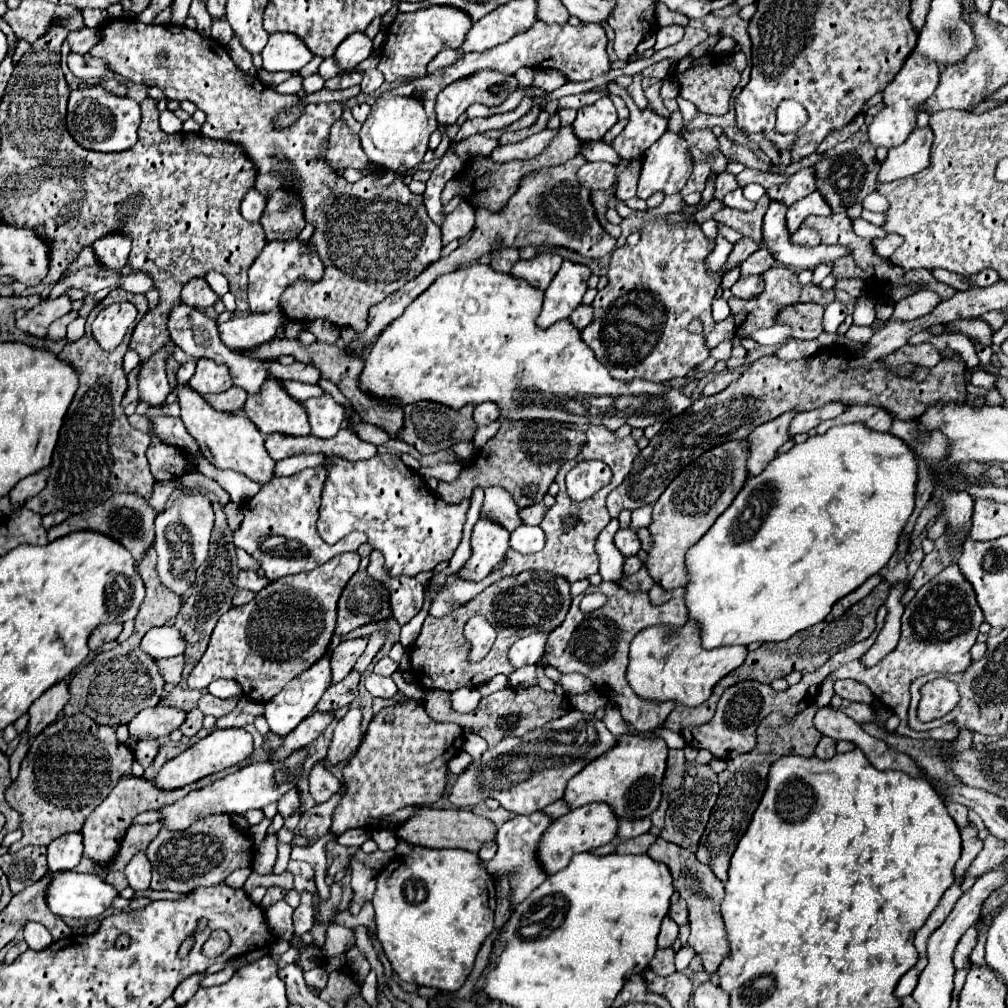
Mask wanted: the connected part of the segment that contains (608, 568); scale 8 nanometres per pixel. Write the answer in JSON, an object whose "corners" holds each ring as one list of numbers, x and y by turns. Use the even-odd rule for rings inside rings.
{"corners":[[612,519,596,538,596,552,600,556,600,576,602,580,618,580,622,576,624,556,616,550,614,536,619,530,618,519]]}

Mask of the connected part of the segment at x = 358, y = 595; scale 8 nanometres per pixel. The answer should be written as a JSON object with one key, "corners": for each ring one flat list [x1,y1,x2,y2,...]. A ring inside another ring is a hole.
{"corners":[[356,572,346,584,338,600,336,634,344,636,350,630,390,616,386,588,372,580,366,572]]}

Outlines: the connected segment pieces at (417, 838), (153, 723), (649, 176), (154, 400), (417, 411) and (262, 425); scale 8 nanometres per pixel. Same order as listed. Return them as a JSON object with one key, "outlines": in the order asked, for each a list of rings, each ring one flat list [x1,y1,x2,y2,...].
{"outlines":[[[426,808,422,812,414,814,406,824,402,824,396,830,396,834,410,844,420,844,420,846,426,846,426,848,462,848,462,850,470,850,470,852,478,854,484,844,496,840,498,828,492,820,482,818,482,816,474,814,472,810,464,810,464,808,454,808,454,810]],[[154,706,138,712,134,720,128,724,128,732,136,740,148,740,148,738,162,738,168,736,172,730,180,728,184,722,186,712,166,706]],[[666,132,658,144,646,150,643,157,642,172,638,180,638,198,648,198,654,192,676,194,684,188,692,172,690,146,680,134]],[[168,340,150,360,140,364,140,374,138,374,138,394,142,402,148,402,152,406,160,406,166,396,170,394,170,384,166,378,166,358,172,352,174,342]],[[424,400,414,404,402,404,402,410,404,410,404,426,402,426,402,432,398,432,398,438,406,444,412,444,420,454,432,454,432,452,448,450,458,442,470,442,476,432,470,404,460,410,452,410,444,404]],[[268,378,256,396,248,396,244,404,246,416,262,434,310,434,306,408,302,408,302,402,292,398,282,384,284,382,278,378]]]}

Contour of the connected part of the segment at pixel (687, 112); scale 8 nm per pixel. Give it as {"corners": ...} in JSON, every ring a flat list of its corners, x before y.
{"corners":[[678,98,678,104,680,104,680,112,682,112,684,119,682,130,685,130,689,122,698,113,698,110,692,102,688,102,688,100,684,100,684,98]]}

